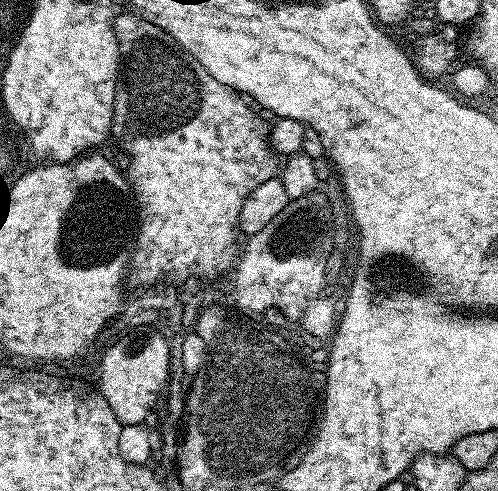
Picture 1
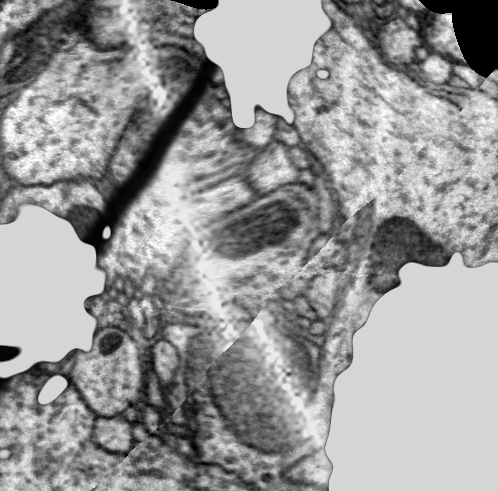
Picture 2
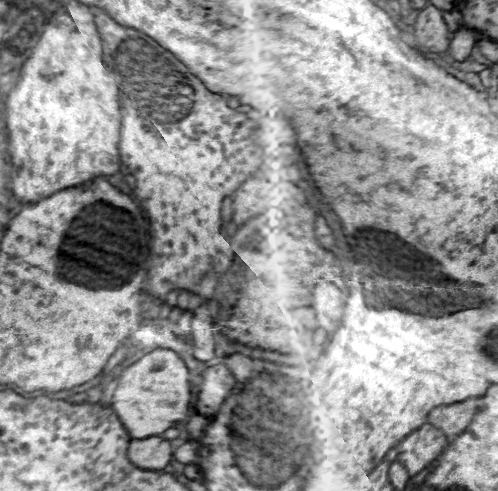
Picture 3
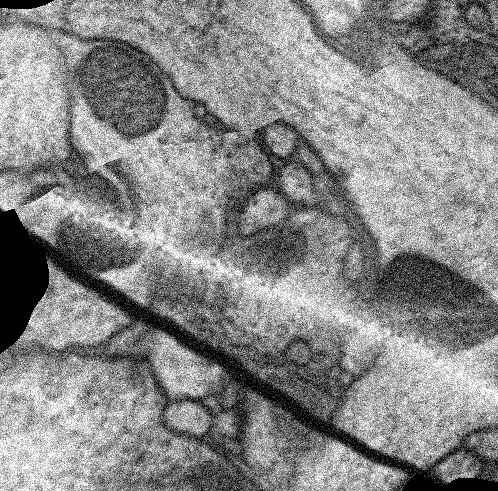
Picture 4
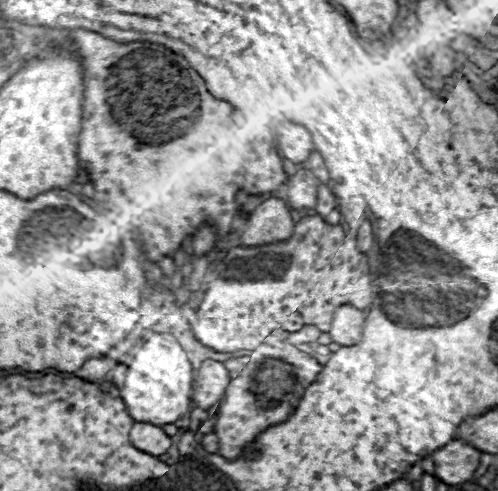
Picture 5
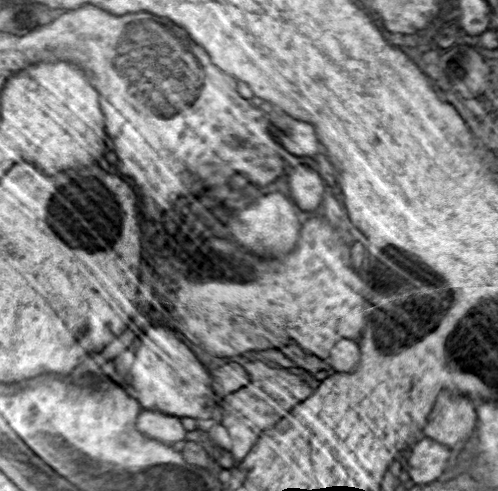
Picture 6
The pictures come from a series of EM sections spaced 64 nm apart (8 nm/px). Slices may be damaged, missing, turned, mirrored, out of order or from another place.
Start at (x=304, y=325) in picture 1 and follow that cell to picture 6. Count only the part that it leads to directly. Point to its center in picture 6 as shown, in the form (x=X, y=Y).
(x=346, y=357)

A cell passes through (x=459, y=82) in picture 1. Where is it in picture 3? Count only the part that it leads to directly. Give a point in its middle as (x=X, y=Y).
(x=460, y=48)

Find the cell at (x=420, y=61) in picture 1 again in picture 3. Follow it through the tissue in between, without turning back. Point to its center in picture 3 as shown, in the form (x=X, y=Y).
(x=430, y=31)

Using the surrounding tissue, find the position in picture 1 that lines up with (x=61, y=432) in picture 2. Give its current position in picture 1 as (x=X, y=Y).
(x=94, y=436)

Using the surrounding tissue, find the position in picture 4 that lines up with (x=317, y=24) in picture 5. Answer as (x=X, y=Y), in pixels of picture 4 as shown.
(x=283, y=24)

